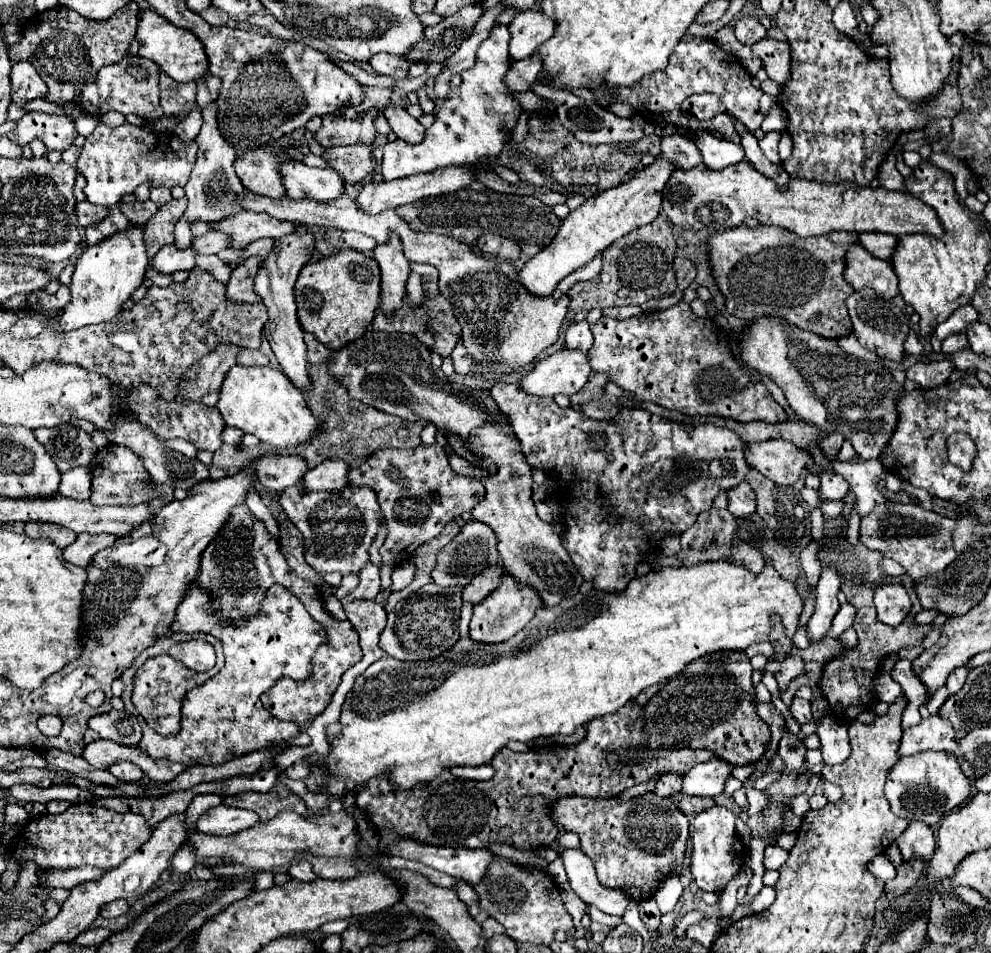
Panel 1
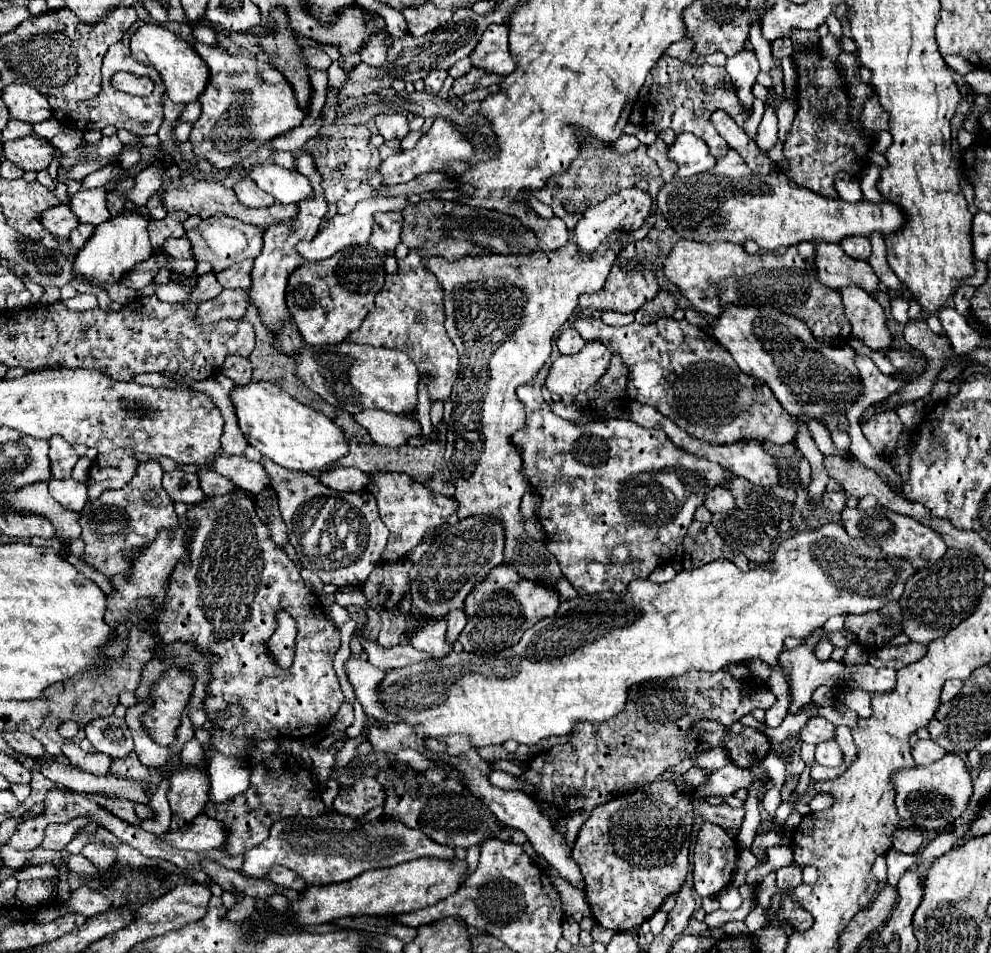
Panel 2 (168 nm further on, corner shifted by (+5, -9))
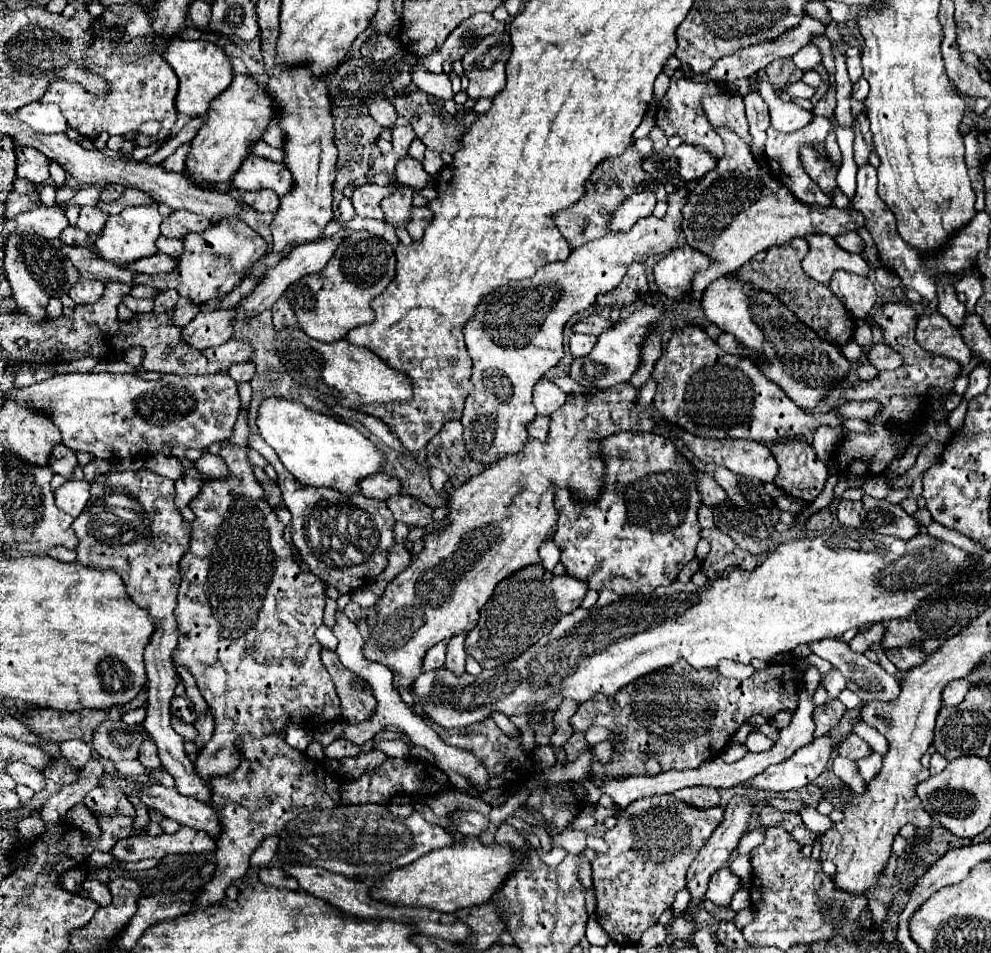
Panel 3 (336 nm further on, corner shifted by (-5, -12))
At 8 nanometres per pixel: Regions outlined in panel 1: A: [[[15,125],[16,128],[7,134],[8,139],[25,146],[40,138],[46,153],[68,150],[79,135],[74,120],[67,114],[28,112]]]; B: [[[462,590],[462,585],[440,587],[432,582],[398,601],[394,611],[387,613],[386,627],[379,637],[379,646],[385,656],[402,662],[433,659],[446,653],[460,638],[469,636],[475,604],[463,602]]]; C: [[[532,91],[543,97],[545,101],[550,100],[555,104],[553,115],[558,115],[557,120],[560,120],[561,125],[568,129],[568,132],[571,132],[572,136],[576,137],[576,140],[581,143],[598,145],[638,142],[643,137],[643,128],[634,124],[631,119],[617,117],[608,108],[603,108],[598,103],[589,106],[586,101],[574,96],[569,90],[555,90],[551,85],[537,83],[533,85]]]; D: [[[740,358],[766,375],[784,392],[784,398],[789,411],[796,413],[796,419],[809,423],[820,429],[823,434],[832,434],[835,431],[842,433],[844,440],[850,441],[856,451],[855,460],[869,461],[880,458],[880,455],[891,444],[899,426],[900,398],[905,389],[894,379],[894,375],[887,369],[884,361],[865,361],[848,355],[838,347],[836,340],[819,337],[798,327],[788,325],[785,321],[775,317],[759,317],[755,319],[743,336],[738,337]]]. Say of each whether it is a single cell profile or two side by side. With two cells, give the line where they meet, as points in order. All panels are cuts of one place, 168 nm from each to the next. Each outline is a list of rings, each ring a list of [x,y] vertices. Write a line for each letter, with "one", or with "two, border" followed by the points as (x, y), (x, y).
A: one
B: two, border (462, 601), (458, 625), (461, 637)
C: one
D: one

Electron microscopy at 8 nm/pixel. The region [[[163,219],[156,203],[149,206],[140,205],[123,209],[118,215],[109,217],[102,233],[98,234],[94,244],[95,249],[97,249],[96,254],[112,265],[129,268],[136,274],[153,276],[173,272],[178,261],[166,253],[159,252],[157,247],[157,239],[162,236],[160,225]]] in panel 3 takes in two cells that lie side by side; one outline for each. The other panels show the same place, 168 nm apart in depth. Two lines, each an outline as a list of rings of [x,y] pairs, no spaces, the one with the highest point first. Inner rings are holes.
[[[156,203],[149,206],[140,205],[123,209],[118,215],[109,217],[102,233],[98,234],[94,244],[95,249],[97,249],[96,254],[112,265],[124,268],[143,257],[151,257],[154,253],[159,252],[157,239],[162,236],[160,225],[163,219]]]
[[[154,253],[151,257],[143,257],[139,261],[134,261],[126,268],[135,271],[136,274],[146,274],[149,276],[162,275],[174,271],[174,266],[178,265],[176,258],[166,255],[166,253]]]

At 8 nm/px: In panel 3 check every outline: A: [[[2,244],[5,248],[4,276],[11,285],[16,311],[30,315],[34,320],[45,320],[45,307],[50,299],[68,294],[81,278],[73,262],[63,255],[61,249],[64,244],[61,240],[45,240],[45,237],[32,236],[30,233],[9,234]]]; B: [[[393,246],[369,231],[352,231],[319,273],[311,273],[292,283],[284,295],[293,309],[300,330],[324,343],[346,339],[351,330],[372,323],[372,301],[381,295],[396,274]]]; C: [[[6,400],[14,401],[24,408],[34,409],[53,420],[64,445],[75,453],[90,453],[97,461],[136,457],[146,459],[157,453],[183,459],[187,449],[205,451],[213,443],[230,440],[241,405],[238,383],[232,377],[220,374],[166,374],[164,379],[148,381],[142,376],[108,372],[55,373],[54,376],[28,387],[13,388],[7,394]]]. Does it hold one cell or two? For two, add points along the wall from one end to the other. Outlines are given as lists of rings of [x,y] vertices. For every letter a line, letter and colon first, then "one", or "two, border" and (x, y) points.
A: one
B: one
C: one

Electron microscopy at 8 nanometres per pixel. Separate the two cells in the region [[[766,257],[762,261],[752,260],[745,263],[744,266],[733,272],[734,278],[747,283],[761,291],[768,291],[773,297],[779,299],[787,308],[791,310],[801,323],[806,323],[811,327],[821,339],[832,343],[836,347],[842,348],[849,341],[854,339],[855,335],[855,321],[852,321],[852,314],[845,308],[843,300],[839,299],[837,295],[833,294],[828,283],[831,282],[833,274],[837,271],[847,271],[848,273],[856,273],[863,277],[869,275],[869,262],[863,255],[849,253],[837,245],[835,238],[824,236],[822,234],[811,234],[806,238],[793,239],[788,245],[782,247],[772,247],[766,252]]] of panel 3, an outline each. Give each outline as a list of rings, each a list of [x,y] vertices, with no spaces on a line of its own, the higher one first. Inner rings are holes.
[[[822,234],[806,237],[809,250],[802,261],[802,269],[809,278],[822,285],[828,285],[837,271],[869,275],[869,262],[863,255],[849,253],[837,245],[835,238]]]
[[[806,238],[793,239],[788,245],[772,247],[767,250],[762,261],[752,260],[733,272],[734,278],[761,291],[768,291],[791,310],[801,323],[811,327],[821,339],[842,348],[854,339],[855,321],[845,308],[843,300],[833,294],[830,286],[817,283],[808,277],[802,269],[802,261],[809,250]]]

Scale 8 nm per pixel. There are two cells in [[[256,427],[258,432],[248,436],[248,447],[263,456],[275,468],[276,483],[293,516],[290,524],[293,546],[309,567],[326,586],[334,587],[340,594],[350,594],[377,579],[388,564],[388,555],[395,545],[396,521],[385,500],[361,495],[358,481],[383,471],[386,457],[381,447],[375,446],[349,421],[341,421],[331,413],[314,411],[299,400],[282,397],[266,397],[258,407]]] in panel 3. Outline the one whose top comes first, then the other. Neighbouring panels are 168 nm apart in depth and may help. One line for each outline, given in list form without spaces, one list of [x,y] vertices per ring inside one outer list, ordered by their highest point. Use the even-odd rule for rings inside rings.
[[[266,397],[259,404],[257,413],[256,427],[261,438],[303,485],[330,487],[340,493],[355,494],[359,492],[359,480],[383,471],[384,450],[375,446],[349,421],[309,409],[299,400],[282,397]]]
[[[251,432],[248,436],[248,447],[258,451],[268,461],[268,464],[275,468],[277,486],[285,506],[293,516],[289,527],[293,539],[292,544],[298,549],[303,562],[309,567],[309,571],[319,577],[326,586],[337,589],[340,594],[350,594],[354,589],[363,588],[370,581],[377,579],[385,571],[388,564],[388,555],[396,543],[394,535],[396,521],[385,504],[385,500],[371,499],[361,495],[361,493],[340,493],[330,487],[303,485],[290,471],[287,471],[287,468],[279,460],[277,452],[265,443],[259,432]]]

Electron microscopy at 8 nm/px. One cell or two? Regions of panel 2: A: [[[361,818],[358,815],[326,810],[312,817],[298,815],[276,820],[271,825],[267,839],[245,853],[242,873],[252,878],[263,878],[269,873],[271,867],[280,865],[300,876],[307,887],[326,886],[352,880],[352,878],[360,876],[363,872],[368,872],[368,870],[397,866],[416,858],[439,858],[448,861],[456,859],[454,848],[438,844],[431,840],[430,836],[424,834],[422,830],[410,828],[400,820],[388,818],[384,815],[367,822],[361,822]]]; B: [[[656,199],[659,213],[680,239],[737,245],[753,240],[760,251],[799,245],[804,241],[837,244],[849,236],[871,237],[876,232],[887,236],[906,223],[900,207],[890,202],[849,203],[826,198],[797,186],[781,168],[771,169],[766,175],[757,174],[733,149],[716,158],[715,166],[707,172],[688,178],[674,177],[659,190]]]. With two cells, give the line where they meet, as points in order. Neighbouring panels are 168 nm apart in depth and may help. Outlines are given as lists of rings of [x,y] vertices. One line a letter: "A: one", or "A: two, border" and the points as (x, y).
A: one
B: one

